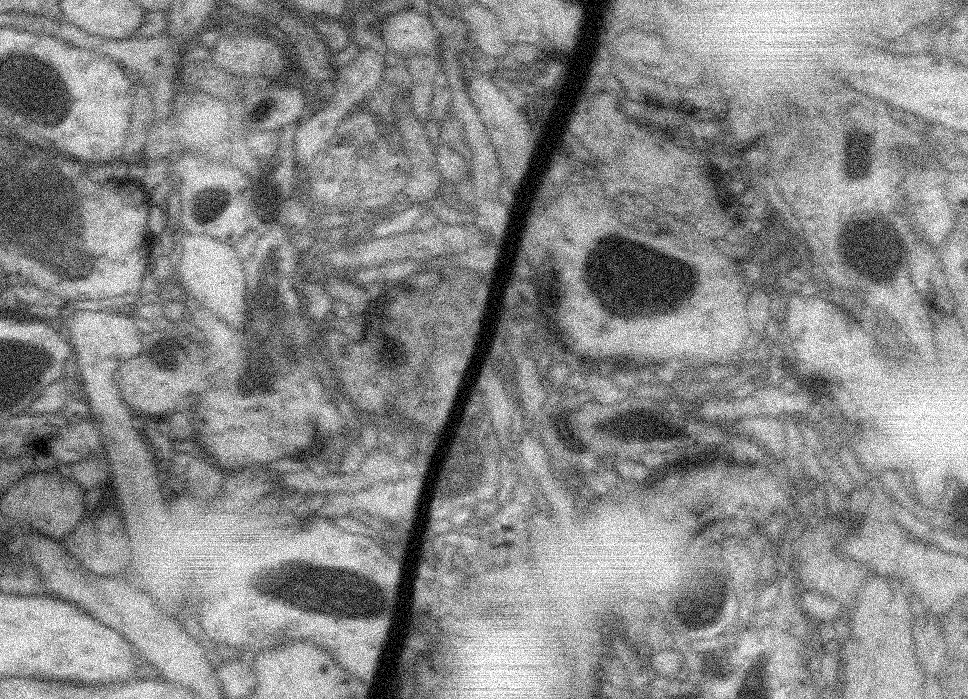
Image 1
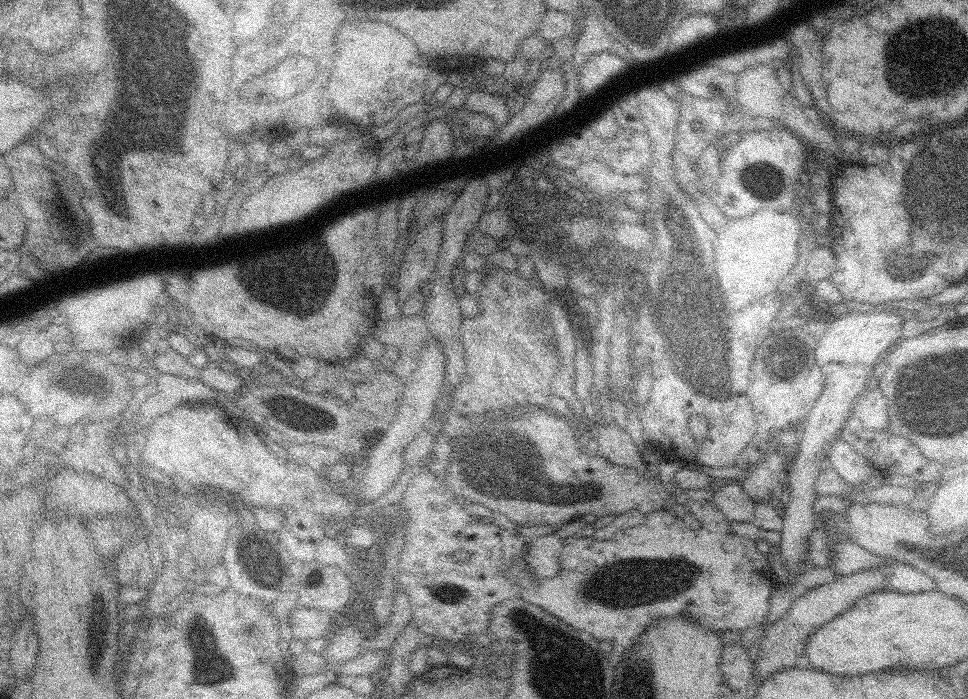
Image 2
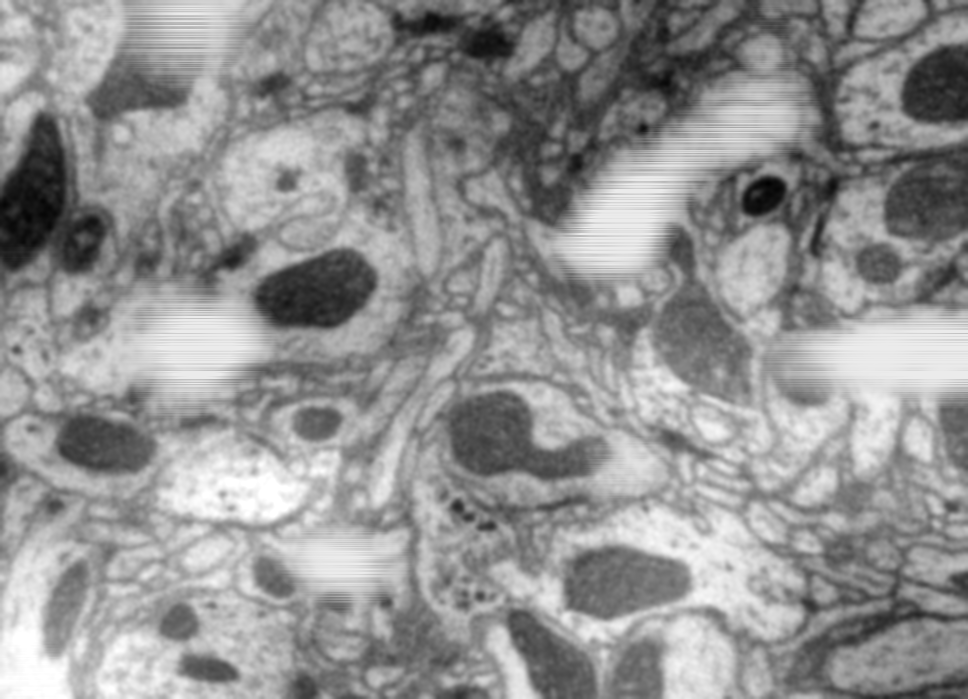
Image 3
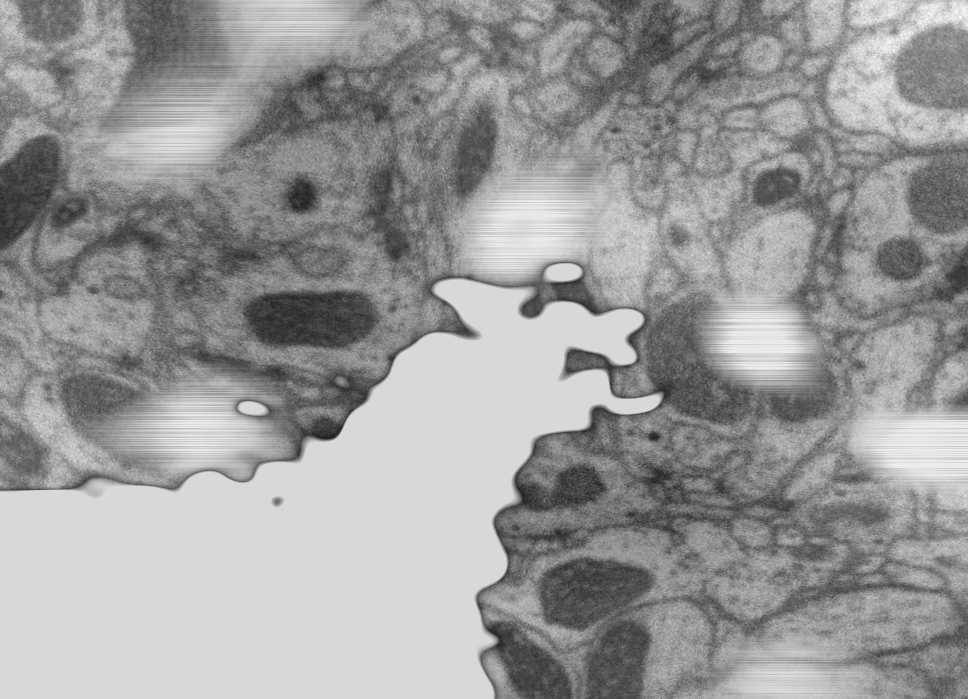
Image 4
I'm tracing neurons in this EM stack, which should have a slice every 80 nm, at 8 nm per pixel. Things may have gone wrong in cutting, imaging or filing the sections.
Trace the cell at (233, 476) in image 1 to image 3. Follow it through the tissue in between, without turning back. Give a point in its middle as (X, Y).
(768, 528)

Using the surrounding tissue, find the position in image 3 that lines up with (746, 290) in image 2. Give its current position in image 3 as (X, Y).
(744, 306)

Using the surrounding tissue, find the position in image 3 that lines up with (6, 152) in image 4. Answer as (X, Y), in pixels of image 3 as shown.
(13, 139)

